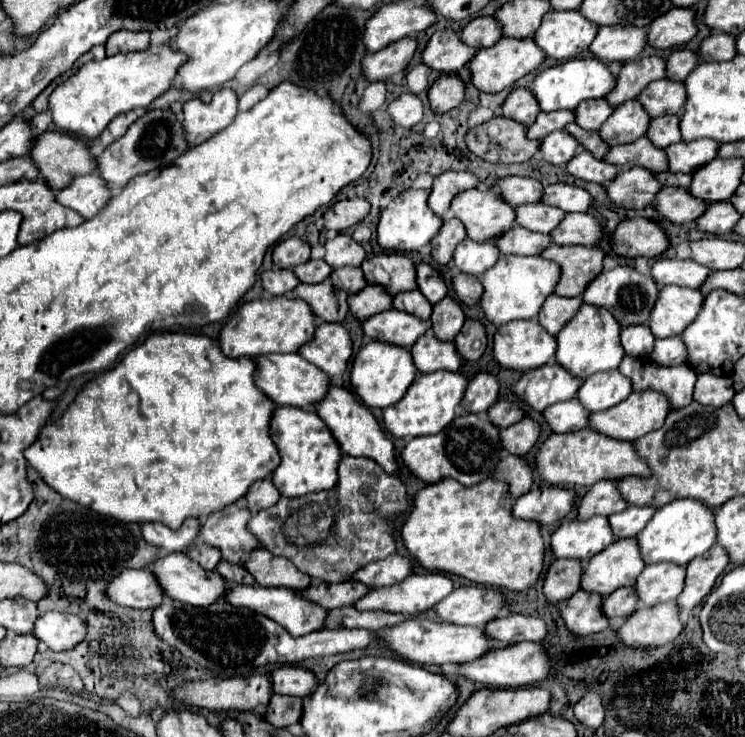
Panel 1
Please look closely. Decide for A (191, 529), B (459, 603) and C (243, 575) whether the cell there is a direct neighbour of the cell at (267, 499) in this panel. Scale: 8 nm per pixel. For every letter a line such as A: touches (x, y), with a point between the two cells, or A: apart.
A: apart
B: apart
C: apart

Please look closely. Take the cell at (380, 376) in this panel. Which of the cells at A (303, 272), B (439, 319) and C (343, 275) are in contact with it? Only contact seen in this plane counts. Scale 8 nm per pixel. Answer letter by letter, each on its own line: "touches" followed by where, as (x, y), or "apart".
A: apart
B: apart
C: apart

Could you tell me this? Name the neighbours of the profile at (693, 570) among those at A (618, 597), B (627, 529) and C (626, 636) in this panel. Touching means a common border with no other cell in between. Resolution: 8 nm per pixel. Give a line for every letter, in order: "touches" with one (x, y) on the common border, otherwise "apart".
A: apart
B: apart
C: touches (679, 606)

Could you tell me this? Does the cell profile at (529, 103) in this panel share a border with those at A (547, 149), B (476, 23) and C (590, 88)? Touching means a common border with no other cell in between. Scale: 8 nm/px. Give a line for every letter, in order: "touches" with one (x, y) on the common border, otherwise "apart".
A: apart
B: apart
C: touches (536, 99)

